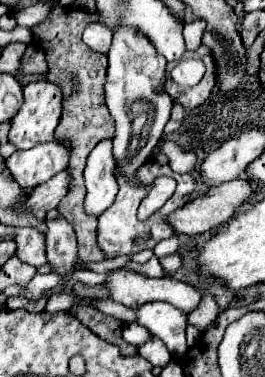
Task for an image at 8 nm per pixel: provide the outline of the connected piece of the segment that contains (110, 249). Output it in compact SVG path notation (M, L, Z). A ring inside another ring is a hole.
M148 160L140 170L136 170L136 184L138 184L138 186L136 186L136 184L132 186L132 182L130 182L128 178L124 178L122 174L116 174L116 180L118 180L118 186L120 186L118 196L116 196L116 200L112 202L112 206L110 206L108 210L104 210L104 212L100 214L100 218L98 218L98 236L96 236L96 240L98 240L98 248L102 250L102 254L106 254L108 258L116 258L116 256L120 256L120 254L142 252L142 250L146 250L146 248L154 248L160 240L174 236L174 230L164 222L164 218L166 218L168 214L172 214L174 210L178 210L180 206L184 206L184 202L190 200L190 194L194 192L194 186L196 186L196 182L194 182L194 178L192 178L190 174L176 174L176 172L170 170L168 164L166 164L166 166L158 166L154 160ZM158 176L170 176L170 178L174 178L174 180L178 182L178 188L176 188L176 192L172 194L172 198L170 198L158 212L154 212L148 220L140 222L140 220L136 218L138 204L140 204L140 200L146 196L146 192L148 192L148 188L150 188L152 180L158 178Z

